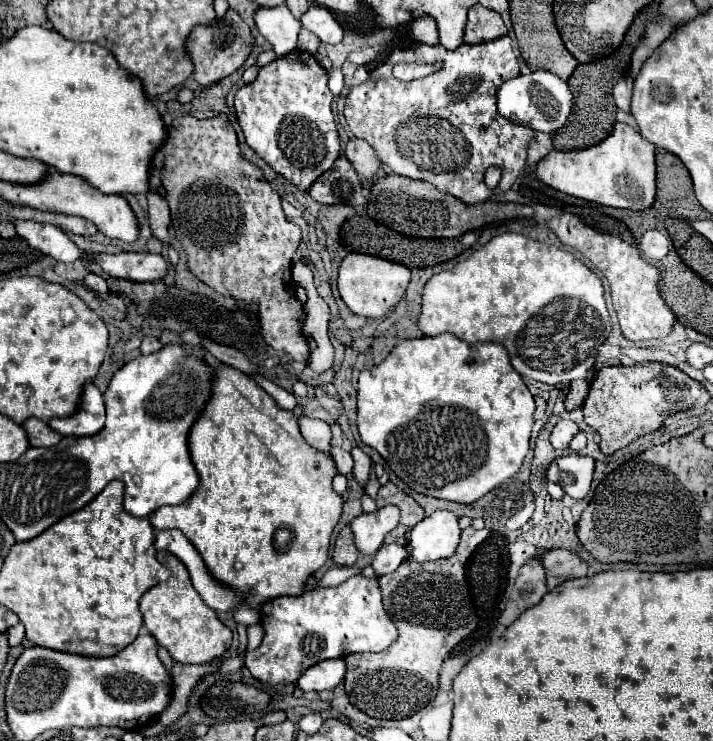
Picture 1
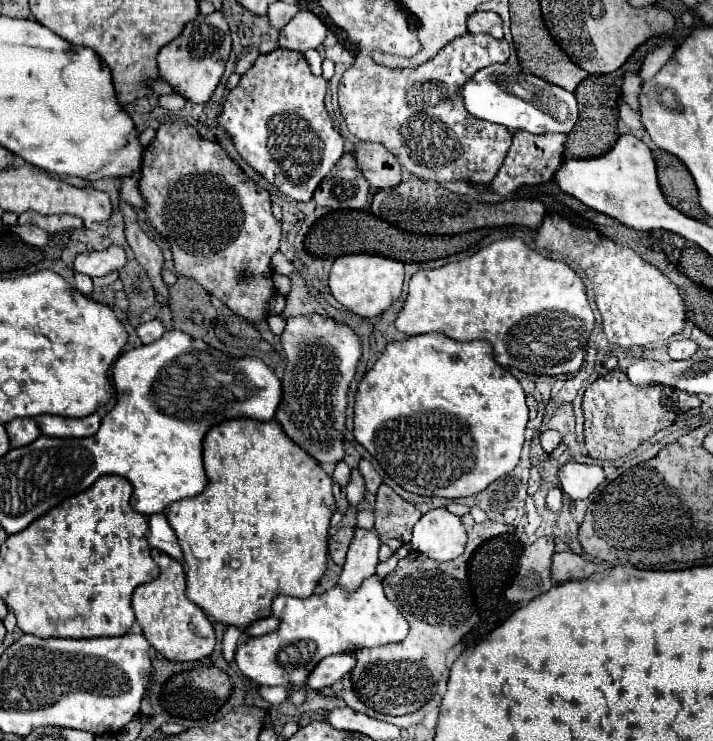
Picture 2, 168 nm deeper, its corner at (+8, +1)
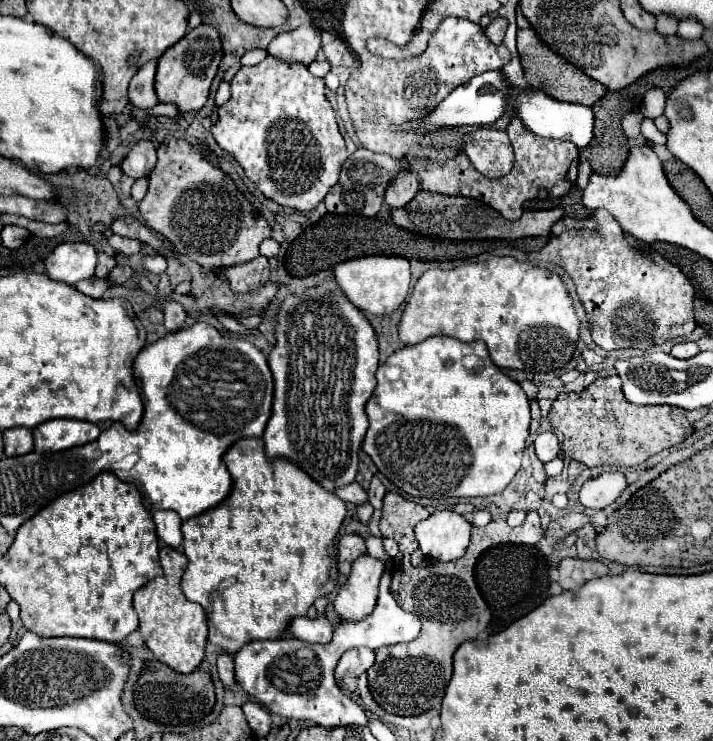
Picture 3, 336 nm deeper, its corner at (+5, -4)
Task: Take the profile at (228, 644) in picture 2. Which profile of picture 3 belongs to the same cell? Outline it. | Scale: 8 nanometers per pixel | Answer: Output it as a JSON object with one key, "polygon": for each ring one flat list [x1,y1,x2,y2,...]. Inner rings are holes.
{"polygon":[[221,654,217,660,217,672,219,672,219,678,225,684,225,688,229,688,231,692,237,692,237,688,235,688,237,682,235,682,235,674,233,674,233,656]]}

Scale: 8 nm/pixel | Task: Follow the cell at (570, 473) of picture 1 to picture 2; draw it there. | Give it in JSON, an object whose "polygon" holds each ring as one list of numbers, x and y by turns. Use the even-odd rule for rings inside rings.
{"polygon":[[568,461,558,469,558,485,572,499,586,499,604,481,604,471,598,465]]}

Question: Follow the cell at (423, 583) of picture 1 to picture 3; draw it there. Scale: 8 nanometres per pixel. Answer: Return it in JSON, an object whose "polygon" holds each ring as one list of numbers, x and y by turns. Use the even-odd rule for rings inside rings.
{"polygon":[[387,492,383,499,379,528,384,538,395,538,399,542,399,554,393,558,393,584,391,592,397,604,419,616,423,628,421,634,405,644,385,646,377,650,375,664,369,668,369,688,379,706,391,714,415,716,431,708,439,708,445,688,453,672,453,654,461,642,477,638,491,622,491,610,485,604,483,596,477,590,473,580,473,568,479,554,497,544,537,544,545,530,541,528,541,518,533,510,527,514,523,526,509,528,505,520,493,520,483,528,471,530,471,542,467,552,451,562,433,562,425,560,421,566,411,566,409,556,417,550,417,540,413,528,419,520,429,516,427,508,417,502,411,502,399,494]]}

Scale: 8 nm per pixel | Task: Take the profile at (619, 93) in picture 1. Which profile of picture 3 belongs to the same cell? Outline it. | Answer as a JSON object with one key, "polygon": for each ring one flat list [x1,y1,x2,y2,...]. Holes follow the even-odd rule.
{"polygon":[[645,118,645,120,643,120,641,132,643,132,643,136,645,136,649,142,653,142,653,144,661,144,661,146,663,146,663,144,667,142,667,136,657,130,657,126,653,124,651,118]]}

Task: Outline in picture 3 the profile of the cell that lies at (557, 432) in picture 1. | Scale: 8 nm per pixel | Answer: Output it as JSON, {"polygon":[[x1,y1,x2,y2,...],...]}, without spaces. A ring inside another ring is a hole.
{"polygon":[[553,432,539,434,533,442,533,448,535,448,535,454,541,462,549,462,549,460,559,456,559,440]]}

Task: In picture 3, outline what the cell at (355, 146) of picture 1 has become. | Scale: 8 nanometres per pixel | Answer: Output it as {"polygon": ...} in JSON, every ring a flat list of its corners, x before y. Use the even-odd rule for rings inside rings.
{"polygon":[[401,172,393,180,393,184,387,188,385,202,391,208,405,208,415,198,417,192,419,192,417,178,413,174,409,174,409,172]]}

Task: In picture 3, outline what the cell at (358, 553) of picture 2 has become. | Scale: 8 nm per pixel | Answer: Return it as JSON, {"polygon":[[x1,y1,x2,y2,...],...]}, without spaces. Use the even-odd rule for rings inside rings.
{"polygon":[[361,556,353,562,351,576,345,586,341,586,333,606,339,618,343,620,363,620,373,612,377,604,377,588,385,564,371,556]]}

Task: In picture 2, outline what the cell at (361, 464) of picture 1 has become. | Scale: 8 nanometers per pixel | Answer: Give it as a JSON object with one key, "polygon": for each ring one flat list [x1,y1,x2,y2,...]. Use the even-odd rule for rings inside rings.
{"polygon":[[354,467,352,469,352,477,350,477,350,483,346,487,346,493,348,493,348,501,350,505,358,505,358,501,364,499,364,493,366,493,366,487,364,487,364,479,360,475,360,471]]}

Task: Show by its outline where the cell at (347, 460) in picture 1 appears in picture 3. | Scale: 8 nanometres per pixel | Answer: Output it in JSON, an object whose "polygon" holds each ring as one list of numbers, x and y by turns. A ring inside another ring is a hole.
{"polygon":[[357,482,339,488,335,494,337,494,343,502,349,502,349,504,355,504,355,506,367,502,367,492,365,492]]}

